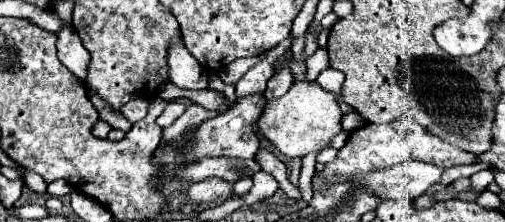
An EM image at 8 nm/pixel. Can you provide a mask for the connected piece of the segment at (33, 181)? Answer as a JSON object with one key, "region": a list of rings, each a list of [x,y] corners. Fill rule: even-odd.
{"region":[[[25,169],[25,180],[24,186],[28,187],[29,189],[37,192],[37,193],[44,193],[46,192],[48,184],[35,172]]]}

